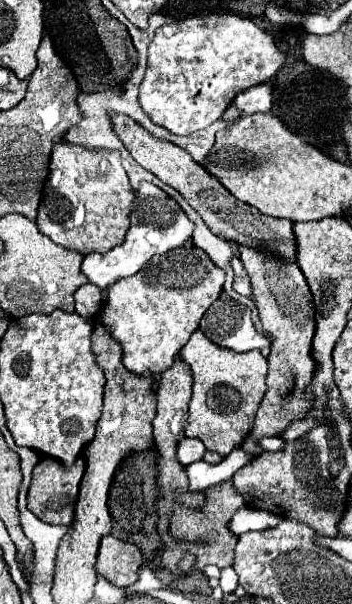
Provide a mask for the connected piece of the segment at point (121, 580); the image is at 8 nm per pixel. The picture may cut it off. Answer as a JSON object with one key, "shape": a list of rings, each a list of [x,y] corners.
{"shape":[[[106,535],[100,543],[98,571],[116,587],[130,587],[138,579],[142,553],[136,545]]]}

